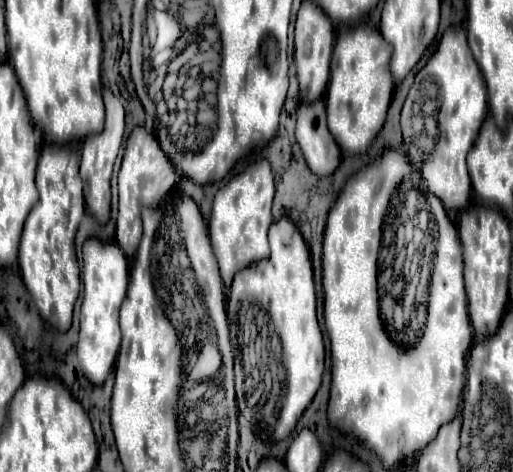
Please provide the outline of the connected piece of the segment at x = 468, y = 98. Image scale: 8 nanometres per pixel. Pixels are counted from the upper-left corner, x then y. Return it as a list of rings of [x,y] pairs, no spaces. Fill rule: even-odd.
[[[461,28],[447,30],[425,68],[415,76],[415,84],[401,110],[403,148],[413,168],[421,172],[427,190],[433,192],[445,210],[463,212],[469,206],[471,180],[465,156],[475,144],[487,114],[487,90],[483,74],[469,54],[469,44]]]

